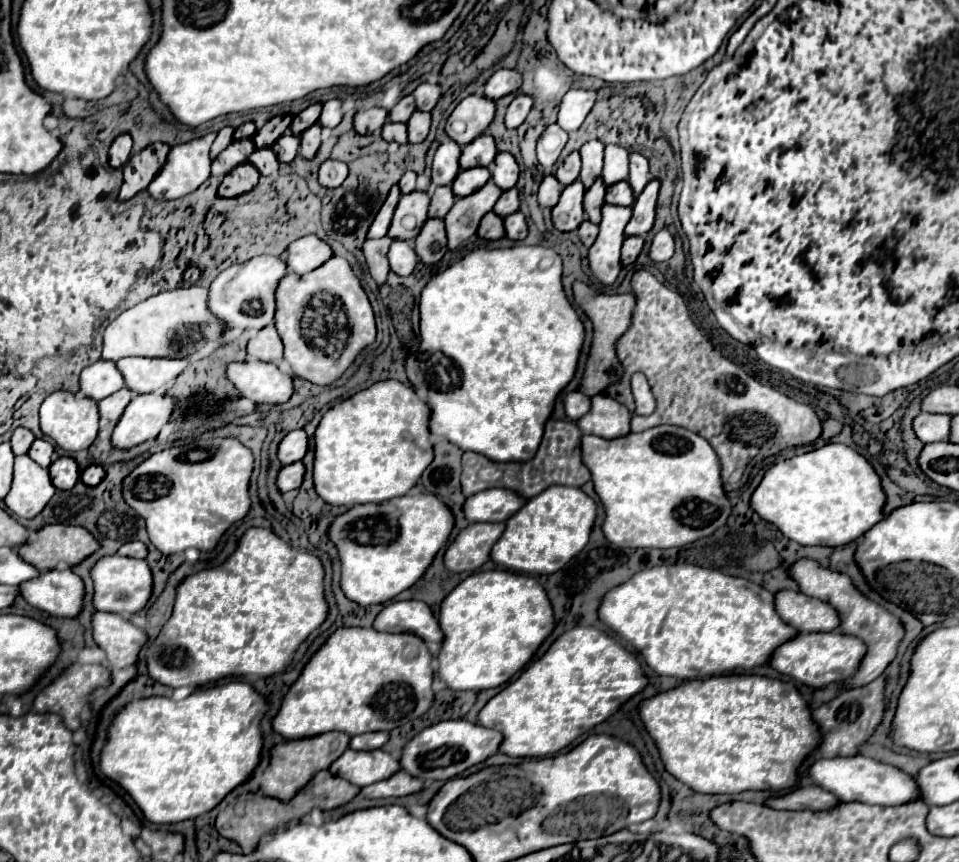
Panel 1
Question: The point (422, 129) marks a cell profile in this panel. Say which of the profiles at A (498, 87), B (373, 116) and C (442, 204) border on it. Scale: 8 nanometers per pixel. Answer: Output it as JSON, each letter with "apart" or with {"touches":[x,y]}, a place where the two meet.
{"A":"apart","B":"apart","C":"apart"}

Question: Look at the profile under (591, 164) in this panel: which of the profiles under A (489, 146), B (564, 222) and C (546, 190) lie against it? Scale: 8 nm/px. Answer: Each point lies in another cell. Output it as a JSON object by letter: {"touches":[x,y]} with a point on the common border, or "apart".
{"A":"apart","B":{"touches":[583,184]},"C":"apart"}

